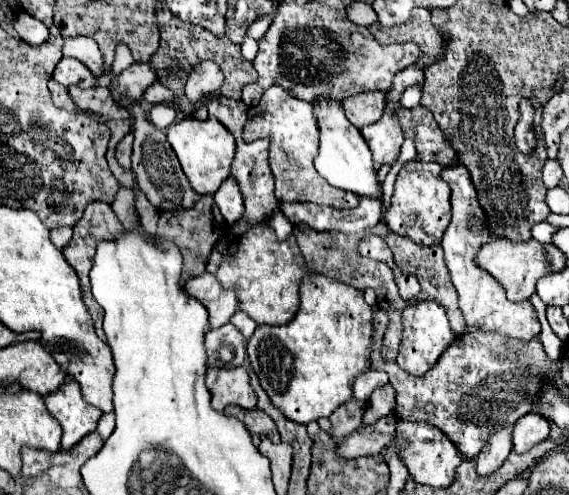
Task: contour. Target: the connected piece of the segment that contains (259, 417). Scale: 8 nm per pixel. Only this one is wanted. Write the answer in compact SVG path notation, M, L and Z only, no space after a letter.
M227 406L227 408L223 410L223 414L231 414L231 416L235 416L237 420L241 420L241 422L245 424L245 428L249 430L255 446L259 444L259 440L261 440L263 434L269 436L271 442L275 442L275 444L279 442L277 426L275 426L275 422L273 422L263 410L257 410L257 408L255 408L255 410L243 410L243 408L239 408L239 406Z

